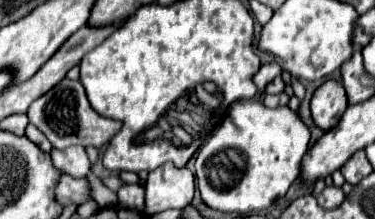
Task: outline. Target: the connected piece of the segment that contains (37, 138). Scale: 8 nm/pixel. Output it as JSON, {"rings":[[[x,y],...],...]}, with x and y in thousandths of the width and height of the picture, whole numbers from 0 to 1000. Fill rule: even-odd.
{"rings":[[[69,580],[69,626],[91,653],[91,662],[101,662],[117,699],[133,699],[139,689],[139,671],[133,671],[133,653],[123,653],[123,626],[96,589],[96,580]]]}

